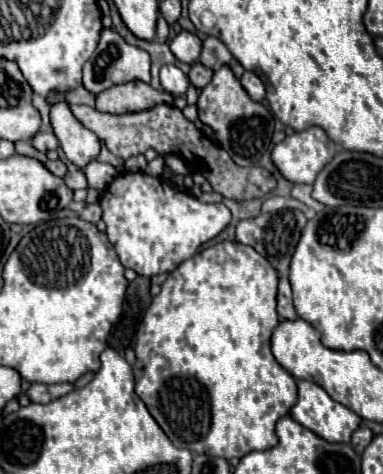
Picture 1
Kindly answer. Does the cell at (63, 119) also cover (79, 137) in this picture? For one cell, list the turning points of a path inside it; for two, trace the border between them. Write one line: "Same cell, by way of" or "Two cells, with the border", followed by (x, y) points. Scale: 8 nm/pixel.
Same cell, by way of (74, 126)

